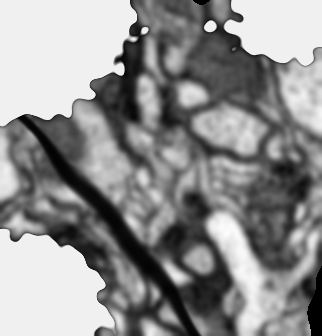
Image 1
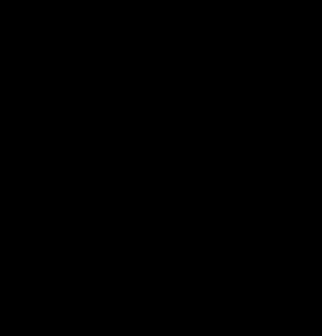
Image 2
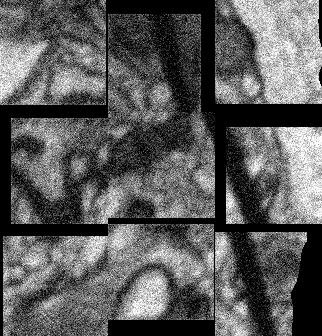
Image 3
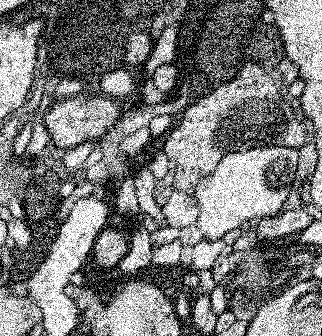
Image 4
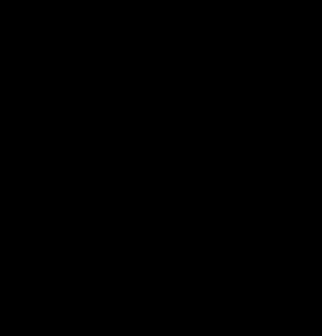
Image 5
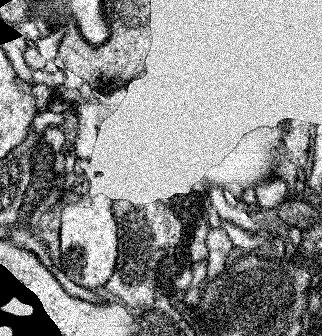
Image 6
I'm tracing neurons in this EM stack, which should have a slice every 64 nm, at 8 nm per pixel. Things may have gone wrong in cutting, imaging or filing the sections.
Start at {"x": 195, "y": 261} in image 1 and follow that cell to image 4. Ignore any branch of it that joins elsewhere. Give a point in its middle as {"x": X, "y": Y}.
{"x": 111, "y": 247}

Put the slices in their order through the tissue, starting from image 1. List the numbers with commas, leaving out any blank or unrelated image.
1, 4, 3, 6

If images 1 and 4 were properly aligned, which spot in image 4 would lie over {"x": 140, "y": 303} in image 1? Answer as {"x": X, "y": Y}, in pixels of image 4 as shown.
{"x": 203, "y": 322}

